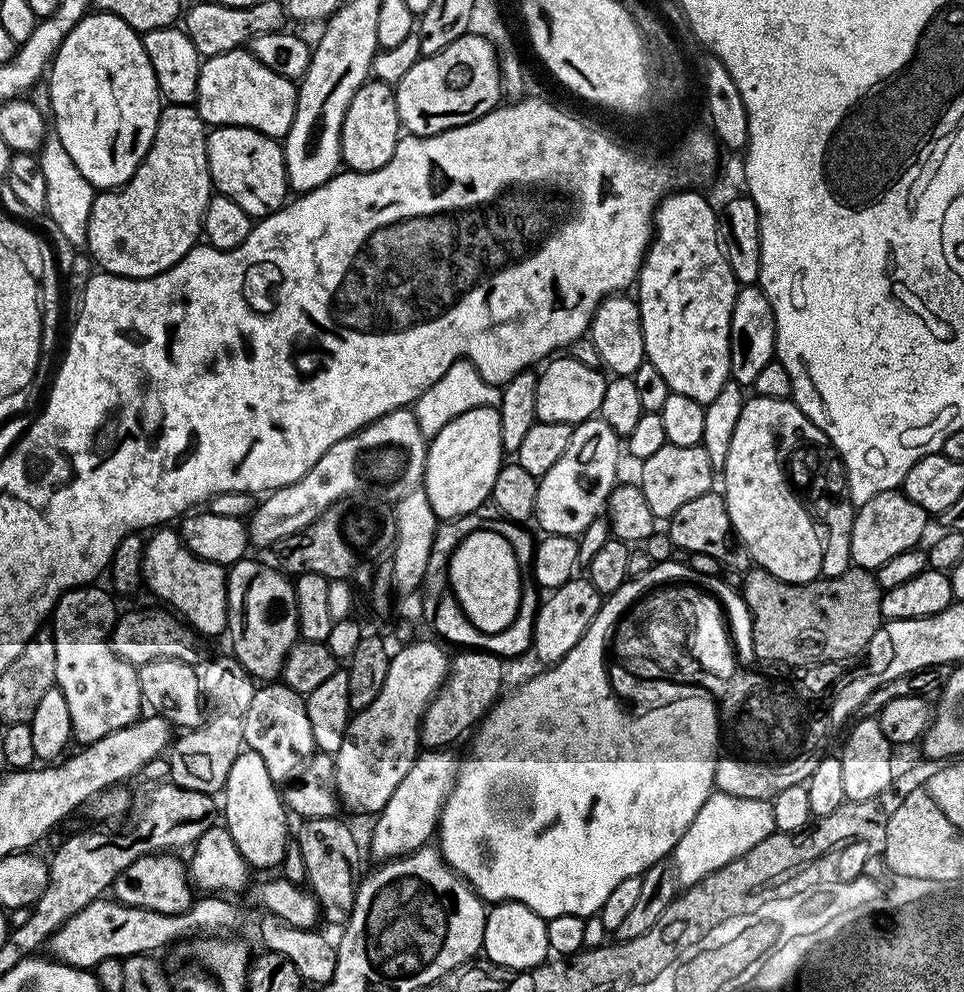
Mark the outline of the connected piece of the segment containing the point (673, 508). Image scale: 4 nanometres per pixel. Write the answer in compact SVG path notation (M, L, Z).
M667 443L662 446L662 450L657 450L655 454L650 454L639 465L640 477L638 483L642 494L646 498L646 506L650 506L653 516L657 518L667 518L672 516L686 502L691 502L694 498L702 498L702 494L713 491L712 475L714 469L710 462L710 454L700 445L694 446L674 446Z

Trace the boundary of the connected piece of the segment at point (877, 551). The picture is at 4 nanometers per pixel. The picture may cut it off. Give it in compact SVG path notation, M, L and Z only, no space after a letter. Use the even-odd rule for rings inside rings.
M903 491L883 492L870 498L870 502L859 505L856 510L850 538L853 565L875 570L890 562L894 554L902 554L906 550L916 548L928 528L928 520L929 513L924 512L922 506L910 502L910 498L904 495Z

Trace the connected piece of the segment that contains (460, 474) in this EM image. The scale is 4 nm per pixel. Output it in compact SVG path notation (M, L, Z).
M496 408L466 410L466 414L454 418L454 422L442 426L439 434L431 437L422 485L437 521L479 513L480 507L489 503L494 478L498 478L505 456L502 422Z

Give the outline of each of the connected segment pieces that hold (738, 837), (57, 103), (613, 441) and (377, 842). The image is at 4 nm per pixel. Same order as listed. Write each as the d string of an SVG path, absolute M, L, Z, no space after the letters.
M719 790L713 791L676 844L674 871L677 881L684 886L696 884L714 874L714 870L726 866L726 862L734 862L734 858L746 854L746 850L754 850L762 838L772 835L768 828L768 811L771 808L771 800L738 798Z
M89 11L88 15L83 16L72 27L70 34L66 34L62 46L52 58L46 84L47 80L54 131L75 166L82 172L82 177L96 190L123 188L138 170L144 155L154 142L162 107L160 87L156 81L154 66L150 66L150 58L144 49L141 33L126 26L126 22L122 22L122 18L114 14Z
M593 418L575 425L570 446L566 446L562 458L558 458L558 462L554 462L554 466L550 466L550 470L546 470L546 474L539 477L535 523L540 523L549 536L579 537L580 533L586 530L586 526L590 526L590 522L597 520L605 511L608 496L618 483L616 471L620 468L620 452L622 456L621 437L617 436L614 430L610 430L604 420Z
M424 750L417 755L410 770L406 770L406 778L398 782L398 787L394 789L394 794L390 794L390 802L382 806L382 810L375 817L376 825L372 828L372 837L368 840L368 848L372 851L373 861L383 862L385 860L397 860L400 856L409 856L419 848L425 847L428 840L433 839L437 831L440 820L440 811L444 809L444 799L450 794L450 790L456 781L456 769L458 767L457 757L452 757L453 753L448 750Z

